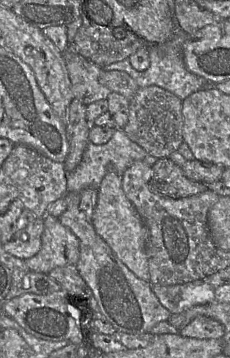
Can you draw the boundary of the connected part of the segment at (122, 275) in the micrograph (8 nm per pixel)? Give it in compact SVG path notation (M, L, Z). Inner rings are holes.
M67 191L66 210L58 217L80 241L80 257L76 267L90 287L103 316L118 332L128 334L150 333L151 329L162 321L168 321L168 311L154 294L151 284L139 279L115 255L109 245L97 234L92 222L80 209L80 193Z

